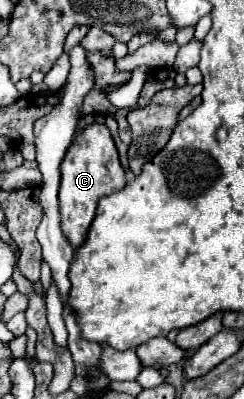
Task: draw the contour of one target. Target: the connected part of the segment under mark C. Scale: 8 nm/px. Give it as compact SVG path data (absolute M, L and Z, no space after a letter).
M88 124L78 132L62 160L62 180L60 180L60 214L62 214L62 232L68 236L70 244L76 248L84 242L90 222L94 220L96 202L102 196L110 196L124 188L124 168L118 160L118 150L114 138L104 124Z

